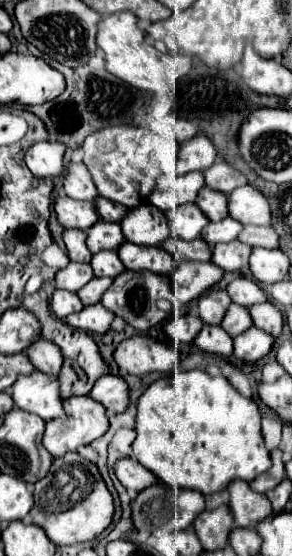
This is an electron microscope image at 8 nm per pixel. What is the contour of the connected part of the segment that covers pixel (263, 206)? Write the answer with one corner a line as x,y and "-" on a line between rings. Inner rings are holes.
250,184
234,190
228,196
228,210
230,210
230,216
244,226
246,224
270,226
270,220
272,220
268,200
262,196
260,190
256,190

